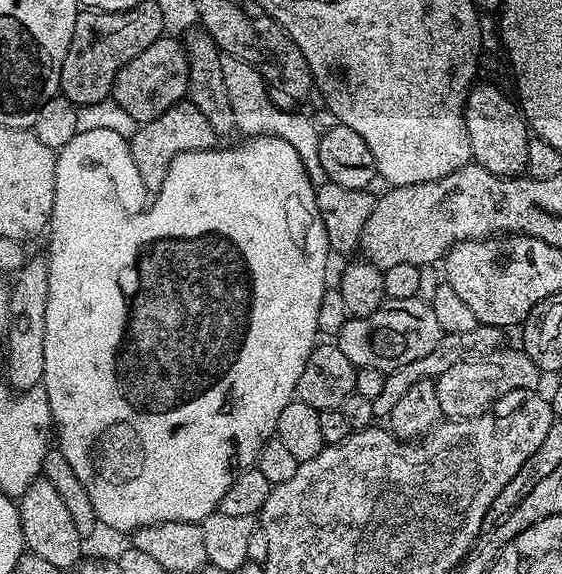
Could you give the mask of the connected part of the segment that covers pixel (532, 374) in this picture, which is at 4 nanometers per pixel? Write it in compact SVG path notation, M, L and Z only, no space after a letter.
M499 348L491 354L471 356L452 364L448 372L444 372L436 379L436 396L447 419L476 418L480 414L487 413L497 398L502 398L513 390L530 390L537 384L540 371L536 364L532 364L525 350L506 349Z

